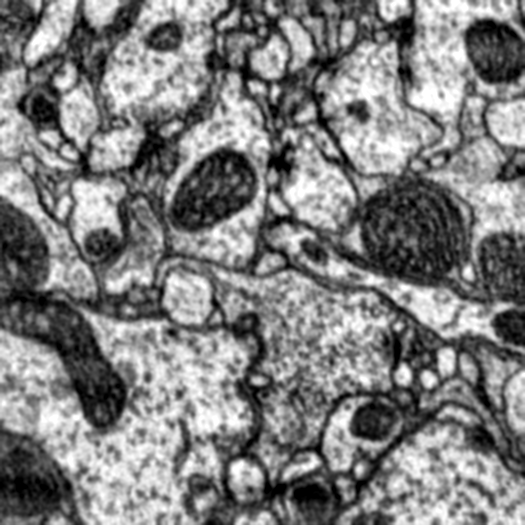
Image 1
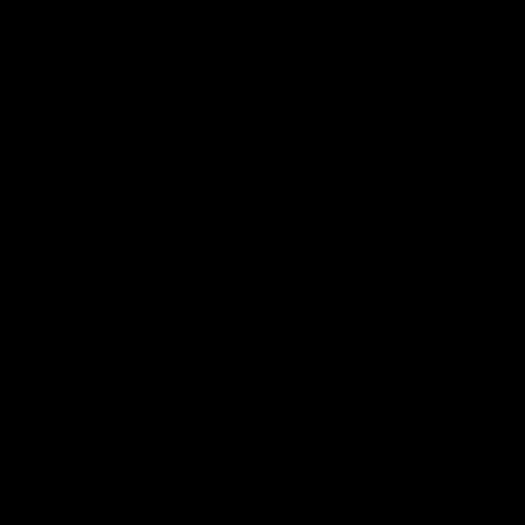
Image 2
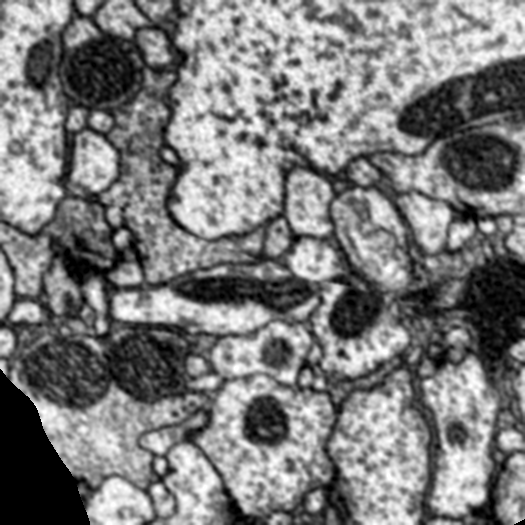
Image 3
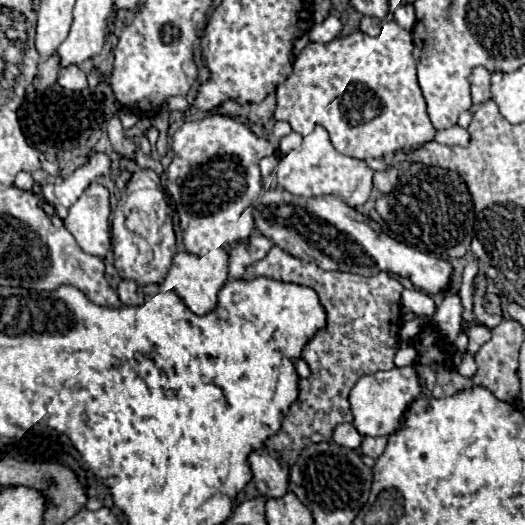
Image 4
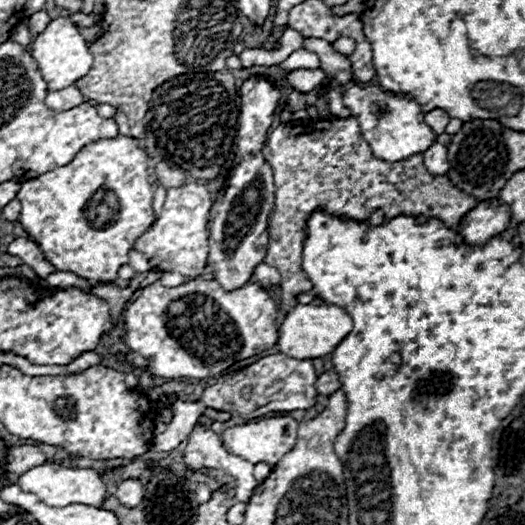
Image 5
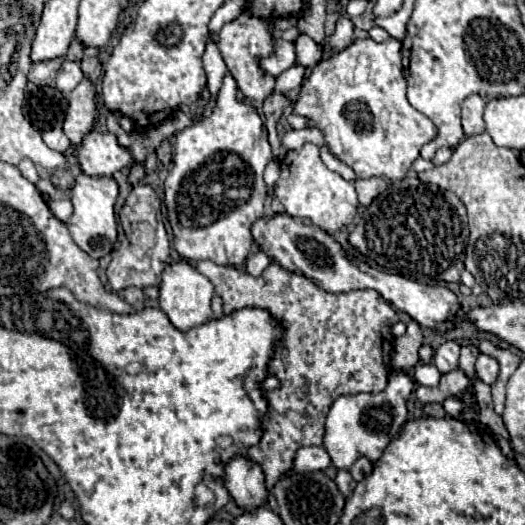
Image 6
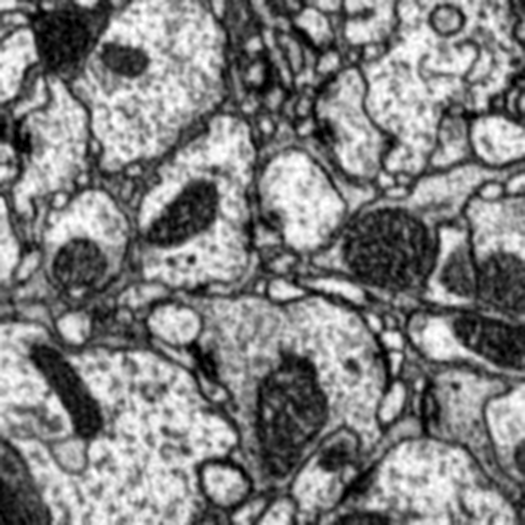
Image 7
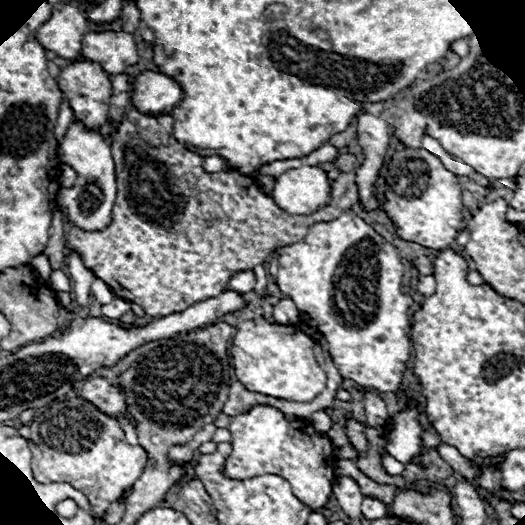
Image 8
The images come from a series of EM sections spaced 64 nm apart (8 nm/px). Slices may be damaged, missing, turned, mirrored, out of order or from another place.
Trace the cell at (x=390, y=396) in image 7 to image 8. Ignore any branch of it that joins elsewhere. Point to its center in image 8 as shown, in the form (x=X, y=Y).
(x=81, y=278)

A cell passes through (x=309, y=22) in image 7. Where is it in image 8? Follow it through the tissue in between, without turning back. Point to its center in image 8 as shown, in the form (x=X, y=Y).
(x=372, y=509)

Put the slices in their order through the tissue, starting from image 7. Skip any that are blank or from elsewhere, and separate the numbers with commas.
7, 8, 1, 6, 5, 4, 3

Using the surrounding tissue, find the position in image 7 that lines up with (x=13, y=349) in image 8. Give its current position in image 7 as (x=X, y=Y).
(x=497, y=376)

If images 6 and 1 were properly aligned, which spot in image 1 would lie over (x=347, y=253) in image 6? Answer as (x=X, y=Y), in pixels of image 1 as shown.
(x=347, y=253)

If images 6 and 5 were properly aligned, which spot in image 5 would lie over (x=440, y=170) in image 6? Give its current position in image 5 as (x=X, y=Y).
(x=128, y=114)

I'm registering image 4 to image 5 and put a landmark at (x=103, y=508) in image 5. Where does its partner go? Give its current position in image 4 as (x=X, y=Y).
(x=61, y=50)

